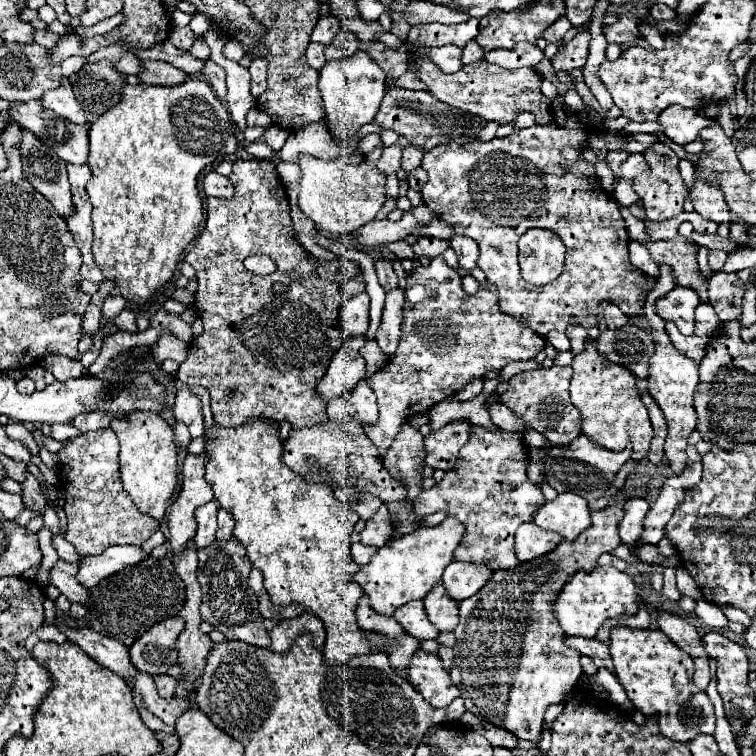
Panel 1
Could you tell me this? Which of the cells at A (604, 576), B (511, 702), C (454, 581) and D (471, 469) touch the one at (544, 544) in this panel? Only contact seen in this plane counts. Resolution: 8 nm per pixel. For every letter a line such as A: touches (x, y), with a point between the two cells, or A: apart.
A: apart
B: touches (543, 554)
C: apart
D: touches (514, 540)

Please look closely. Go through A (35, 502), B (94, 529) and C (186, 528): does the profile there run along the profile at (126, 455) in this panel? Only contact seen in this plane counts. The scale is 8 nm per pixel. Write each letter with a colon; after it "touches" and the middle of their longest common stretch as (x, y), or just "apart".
A: apart
B: touches (123, 484)
C: touches (179, 474)

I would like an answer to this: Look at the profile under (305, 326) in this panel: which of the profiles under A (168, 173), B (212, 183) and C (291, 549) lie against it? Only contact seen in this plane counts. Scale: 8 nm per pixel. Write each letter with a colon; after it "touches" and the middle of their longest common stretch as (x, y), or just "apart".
A: touches (188, 247)
B: touches (224, 197)
C: touches (247, 420)

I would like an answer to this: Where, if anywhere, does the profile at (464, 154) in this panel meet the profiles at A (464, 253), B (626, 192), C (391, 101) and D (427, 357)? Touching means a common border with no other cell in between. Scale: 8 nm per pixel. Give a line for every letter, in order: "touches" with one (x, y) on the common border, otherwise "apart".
A: touches (471, 239)
B: touches (614, 198)
C: touches (450, 143)
D: touches (515, 319)

